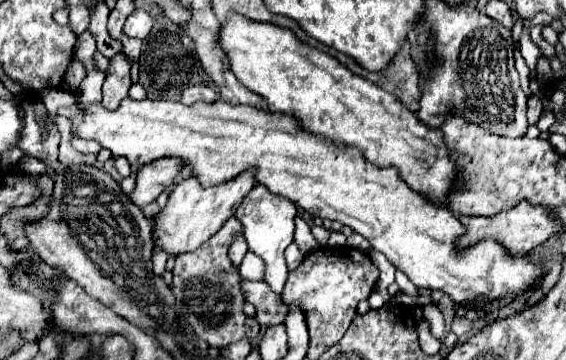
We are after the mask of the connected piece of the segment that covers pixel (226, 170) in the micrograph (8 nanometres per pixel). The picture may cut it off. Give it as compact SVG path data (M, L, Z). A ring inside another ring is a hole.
M124 98L116 110L106 110L102 104L90 104L82 106L82 112L84 120L78 124L76 130L72 128L72 132L84 140L96 140L102 148L110 150L112 158L124 156L132 166L140 168L158 158L176 156L182 160L182 166L188 166L190 172L204 186L218 186L232 180L241 172L254 170L256 184L266 186L272 194L292 200L296 206L300 206L312 216L340 222L352 228L356 234L362 234L370 242L370 246L382 252L398 270L402 270L416 288L442 290L452 298L454 304L476 304L486 300L494 302L542 286L544 268L524 256L510 254L494 238L484 238L474 246L458 250L456 240L466 234L466 228L446 206L436 206L434 202L422 198L418 192L412 192L408 184L400 178L396 168L380 168L368 162L358 148L338 144L330 138L308 132L302 122L290 112L272 114L246 104L232 106L224 100L216 100L212 104L196 102L192 106L184 106L182 102L162 102L148 98L140 102Z

